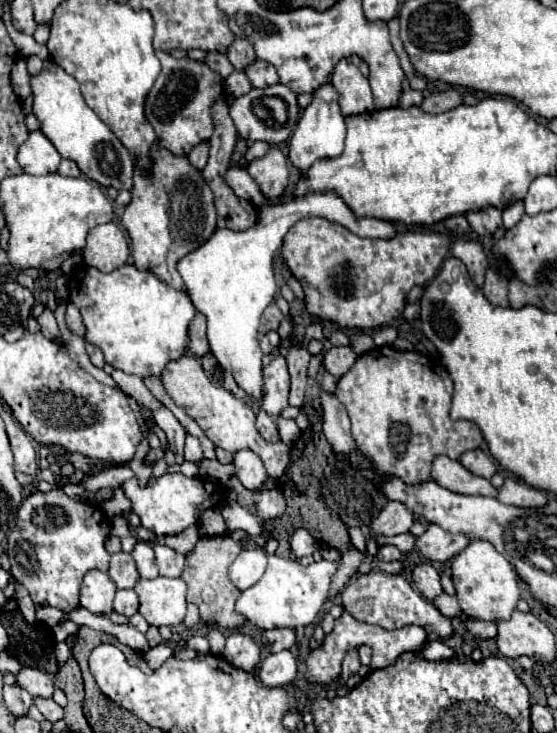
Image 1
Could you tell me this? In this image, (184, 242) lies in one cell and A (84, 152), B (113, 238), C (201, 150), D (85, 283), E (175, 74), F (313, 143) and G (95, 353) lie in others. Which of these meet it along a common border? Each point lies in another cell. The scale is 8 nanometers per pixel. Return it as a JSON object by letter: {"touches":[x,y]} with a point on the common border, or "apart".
{"A":{"touches":[132,174]},"B":{"touches":[127,238]},"C":{"touches":[192,163]},"D":{"touches":[156,276]},"E":{"touches":[169,149]},"F":"apart","G":"apart"}

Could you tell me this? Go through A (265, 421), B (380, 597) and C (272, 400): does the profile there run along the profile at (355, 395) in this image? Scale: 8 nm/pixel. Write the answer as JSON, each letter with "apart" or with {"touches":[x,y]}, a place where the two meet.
{"A":"apart","B":"apart","C":"apart"}

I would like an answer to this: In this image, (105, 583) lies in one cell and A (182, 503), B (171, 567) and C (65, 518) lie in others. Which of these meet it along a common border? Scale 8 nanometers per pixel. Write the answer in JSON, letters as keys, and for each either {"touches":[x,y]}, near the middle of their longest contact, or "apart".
{"A":"apart","B":"apart","C":{"touches":[83,578]}}

